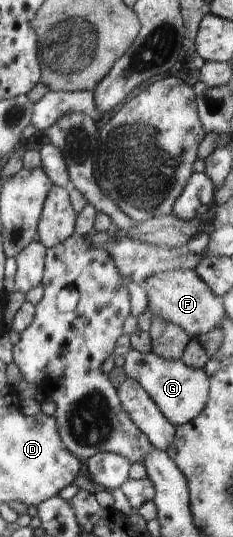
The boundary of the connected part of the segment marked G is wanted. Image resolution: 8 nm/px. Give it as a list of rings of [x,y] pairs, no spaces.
[[[130,350],[125,355],[124,371],[128,378],[136,380],[148,393],[148,396],[156,403],[165,419],[172,425],[180,426],[192,422],[206,406],[209,397],[210,379],[205,369],[194,369],[184,365],[181,359],[178,361],[166,361],[153,352],[146,354]]]

